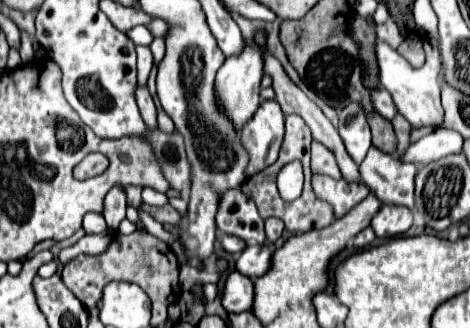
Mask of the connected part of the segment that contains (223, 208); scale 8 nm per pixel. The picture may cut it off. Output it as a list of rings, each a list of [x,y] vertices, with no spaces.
[[[240,187],[228,189],[220,195],[218,213],[216,213],[216,229],[226,235],[240,237],[244,243],[264,245],[264,219],[258,213],[256,203],[242,193]]]

